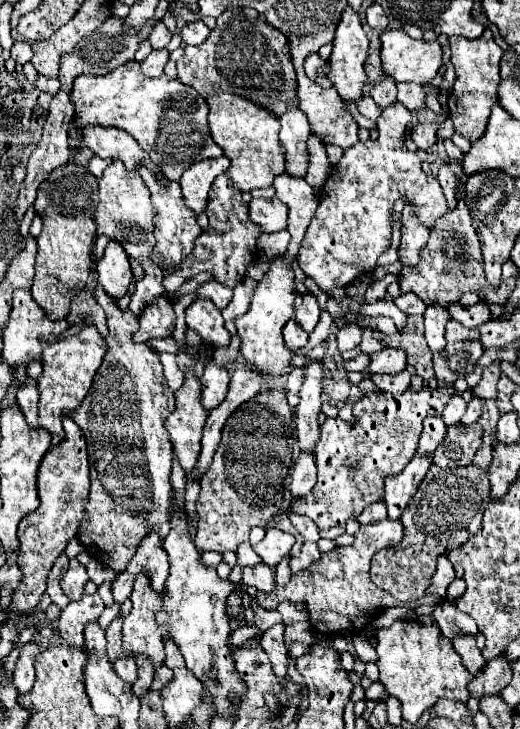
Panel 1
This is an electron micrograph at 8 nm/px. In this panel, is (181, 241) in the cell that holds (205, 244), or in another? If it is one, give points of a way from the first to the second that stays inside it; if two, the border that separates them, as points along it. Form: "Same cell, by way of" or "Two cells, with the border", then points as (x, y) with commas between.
Two cells, with the border (165, 271), (171, 272), (173, 269), (179, 268), (184, 258), (187, 258), (188, 254), (192, 252), (196, 238), (203, 231)

